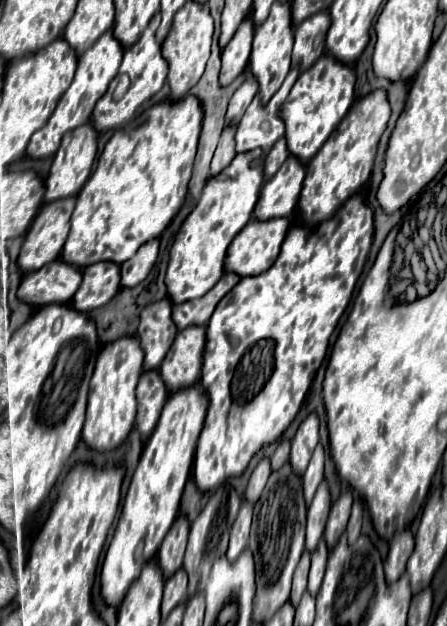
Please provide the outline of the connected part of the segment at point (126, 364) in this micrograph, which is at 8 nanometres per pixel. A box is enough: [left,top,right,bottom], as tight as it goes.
[82,336,142,450]

